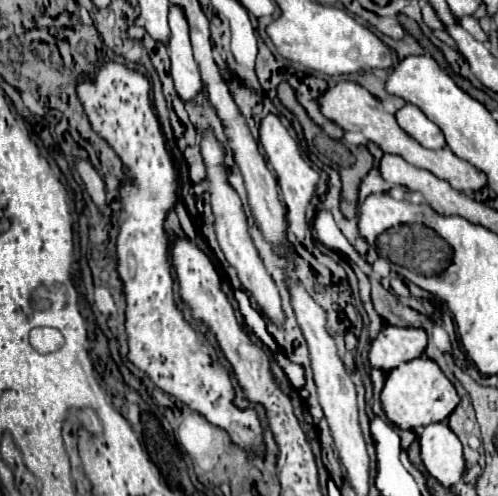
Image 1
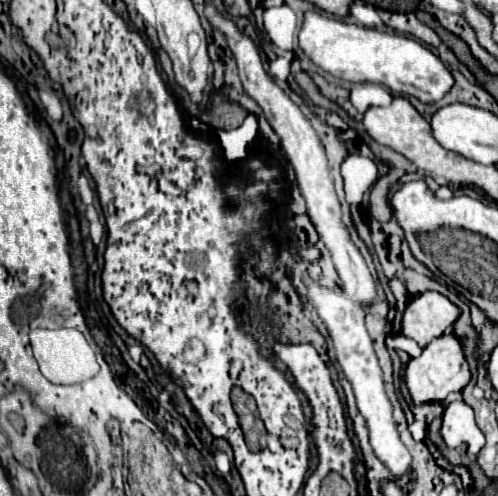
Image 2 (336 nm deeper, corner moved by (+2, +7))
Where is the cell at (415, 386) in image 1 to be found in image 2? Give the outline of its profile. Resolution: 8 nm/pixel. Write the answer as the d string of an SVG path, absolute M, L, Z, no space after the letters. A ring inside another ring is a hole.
M451 333L451 335L441 335L433 339L421 353L421 357L411 359L409 365L405 367L405 383L409 387L409 393L413 397L415 405L423 403L433 403L433 401L445 401L449 393L461 391L471 379L471 369L465 359L461 341Z

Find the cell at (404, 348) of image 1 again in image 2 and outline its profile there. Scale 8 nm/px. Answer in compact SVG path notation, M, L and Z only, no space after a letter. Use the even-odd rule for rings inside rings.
M425 291L419 293L417 297L411 299L411 303L407 305L405 313L403 313L403 335L411 337L419 343L419 347L425 347L431 339L441 337L445 331L449 331L453 327L453 323L457 321L461 309L457 305L453 305L445 295L437 293L437 291Z

